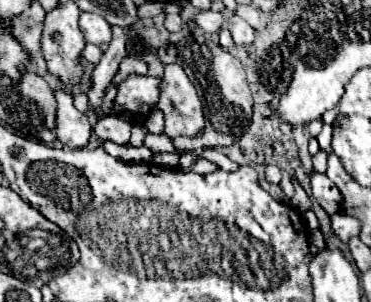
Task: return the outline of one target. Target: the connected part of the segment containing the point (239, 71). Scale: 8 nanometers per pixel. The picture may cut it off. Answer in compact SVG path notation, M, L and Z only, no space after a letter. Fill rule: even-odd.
M195 35L185 39L185 45L167 45L157 51L163 65L179 63L197 91L201 91L205 127L195 137L175 137L173 143L181 151L197 149L197 147L225 147L239 141L241 129L247 129L251 123L253 99L245 81L245 69L239 59L235 59L229 51L215 45L213 41L197 39Z

